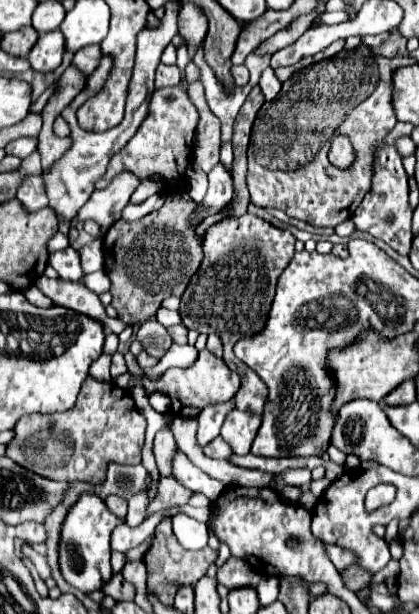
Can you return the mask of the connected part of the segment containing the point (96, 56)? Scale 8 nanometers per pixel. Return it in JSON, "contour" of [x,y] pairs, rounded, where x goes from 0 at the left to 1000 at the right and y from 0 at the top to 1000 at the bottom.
{"contour":[[[239,73],[200,77],[196,83],[181,83],[181,90],[177,90],[177,96],[172,96],[172,106],[177,106],[196,122],[215,125],[215,122],[220,122],[220,116],[234,109],[239,93],[243,93]]]}

